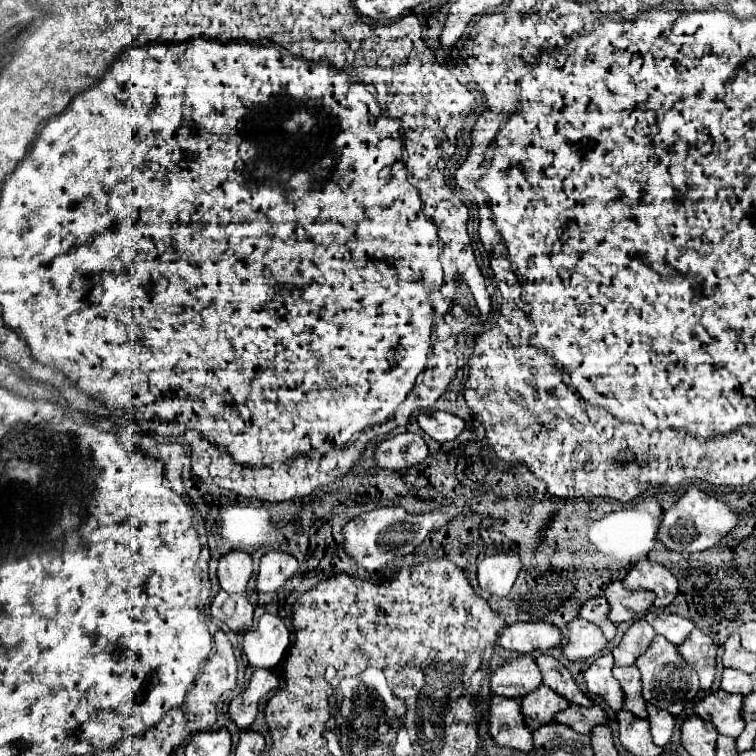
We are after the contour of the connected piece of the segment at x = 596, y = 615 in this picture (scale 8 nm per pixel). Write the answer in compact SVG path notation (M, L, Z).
M604 596L586 600L586 602L580 606L578 616L584 618L584 620L588 620L588 622L592 622L592 624L596 624L596 626L602 630L604 638L608 638L608 640L614 638L616 626L608 620L608 602L606 602Z

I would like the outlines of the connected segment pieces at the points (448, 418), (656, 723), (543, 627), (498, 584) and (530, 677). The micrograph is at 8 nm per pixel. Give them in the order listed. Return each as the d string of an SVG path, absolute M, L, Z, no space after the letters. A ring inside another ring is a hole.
M436 412L436 416L434 414L420 414L418 424L436 442L454 440L466 426L462 418L458 418L450 412Z
M648 704L648 718L650 722L650 732L652 732L652 742L656 742L656 746L664 746L674 730L674 716L668 714L666 710L660 710L652 704Z
M516 622L512 626L506 626L496 644L500 644L506 650L518 652L518 654L530 654L532 656L552 650L560 644L560 630L546 622Z
M494 554L486 556L478 564L478 584L494 596L506 596L520 572L522 564L518 556Z
M532 656L510 658L498 666L490 678L490 692L506 698L522 698L542 684L542 674Z

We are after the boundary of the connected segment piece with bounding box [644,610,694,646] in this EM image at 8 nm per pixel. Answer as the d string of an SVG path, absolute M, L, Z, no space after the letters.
M650 610L646 616L646 622L656 630L656 634L664 636L668 642L672 644L682 644L684 638L692 632L694 624L688 618L682 618L678 614L670 614L670 612L656 612Z

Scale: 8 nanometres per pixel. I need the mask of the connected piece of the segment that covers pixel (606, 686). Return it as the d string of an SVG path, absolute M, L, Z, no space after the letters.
M602 654L588 666L588 670L584 672L584 680L590 694L602 698L614 712L618 712L624 708L624 694L620 684L612 676L612 666L612 654Z

